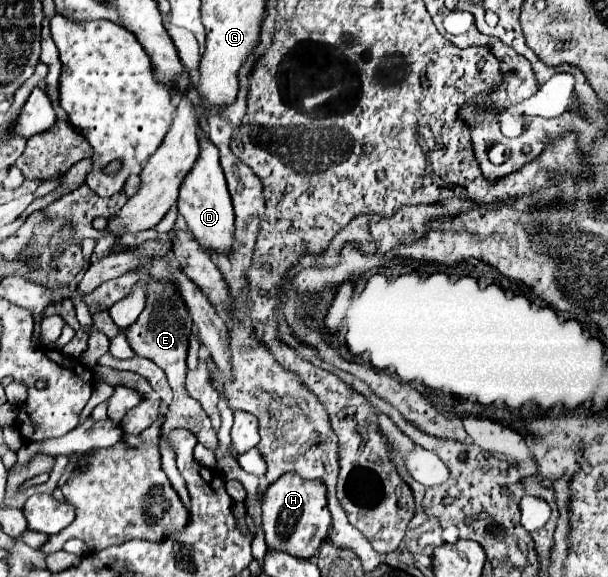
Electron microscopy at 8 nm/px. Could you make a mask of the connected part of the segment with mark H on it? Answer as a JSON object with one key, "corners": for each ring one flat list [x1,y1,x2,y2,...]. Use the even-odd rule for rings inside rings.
{"corners":[[283,473,263,493,263,531,267,545,295,553,295,557,313,557,327,537,331,513,327,509,327,487,317,479,303,479,297,473]]}

